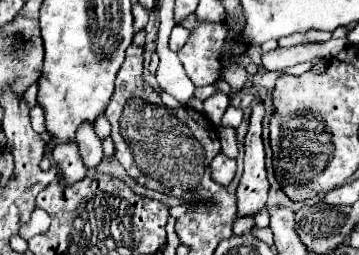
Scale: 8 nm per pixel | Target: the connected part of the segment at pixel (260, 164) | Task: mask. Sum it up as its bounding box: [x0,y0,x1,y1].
[236,102,268,216]

